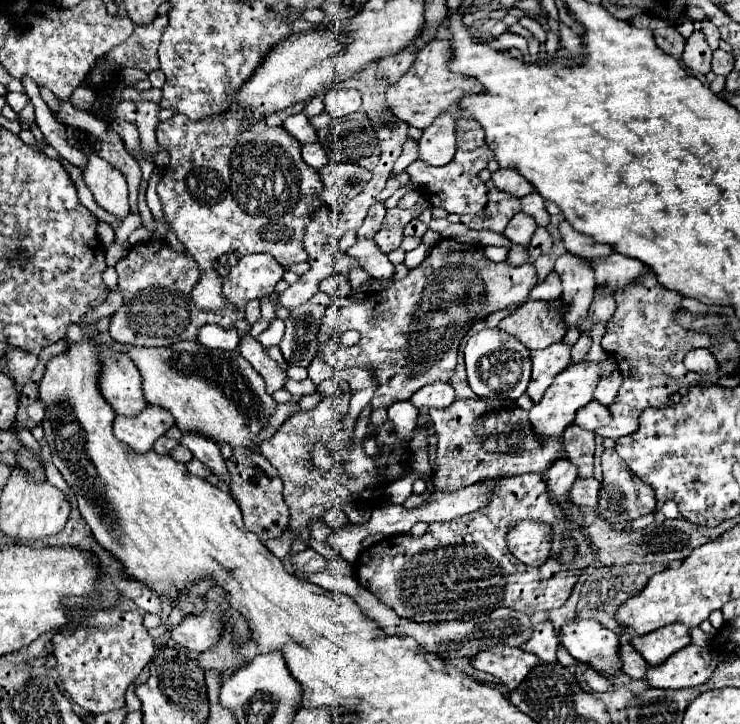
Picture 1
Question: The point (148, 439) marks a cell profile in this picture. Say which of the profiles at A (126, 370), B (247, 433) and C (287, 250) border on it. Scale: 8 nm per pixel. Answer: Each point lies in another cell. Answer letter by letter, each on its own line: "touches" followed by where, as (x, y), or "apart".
A: touches (134, 414)
B: touches (164, 408)
C: apart

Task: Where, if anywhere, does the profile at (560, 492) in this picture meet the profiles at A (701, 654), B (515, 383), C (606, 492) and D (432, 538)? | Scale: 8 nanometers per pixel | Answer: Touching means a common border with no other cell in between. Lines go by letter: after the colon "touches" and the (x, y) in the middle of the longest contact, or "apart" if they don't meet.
A: apart
B: apart
C: apart
D: touches (550, 498)

